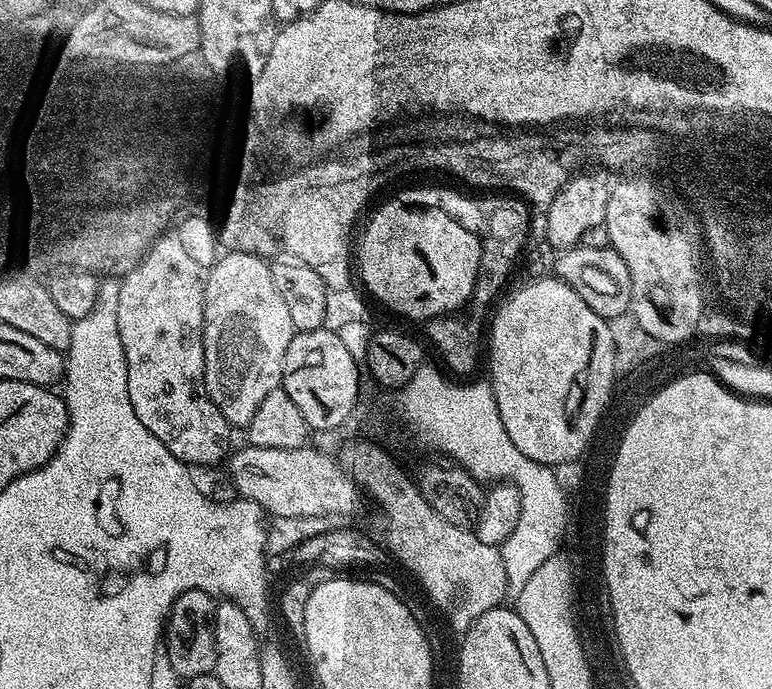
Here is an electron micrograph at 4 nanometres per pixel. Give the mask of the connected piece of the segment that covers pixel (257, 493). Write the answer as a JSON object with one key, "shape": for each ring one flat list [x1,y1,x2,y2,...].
{"shape":[[243,446,227,457,228,476,237,497,263,508,269,517,352,516,360,508,362,493,335,459,313,446,294,450,266,450,262,446]]}

